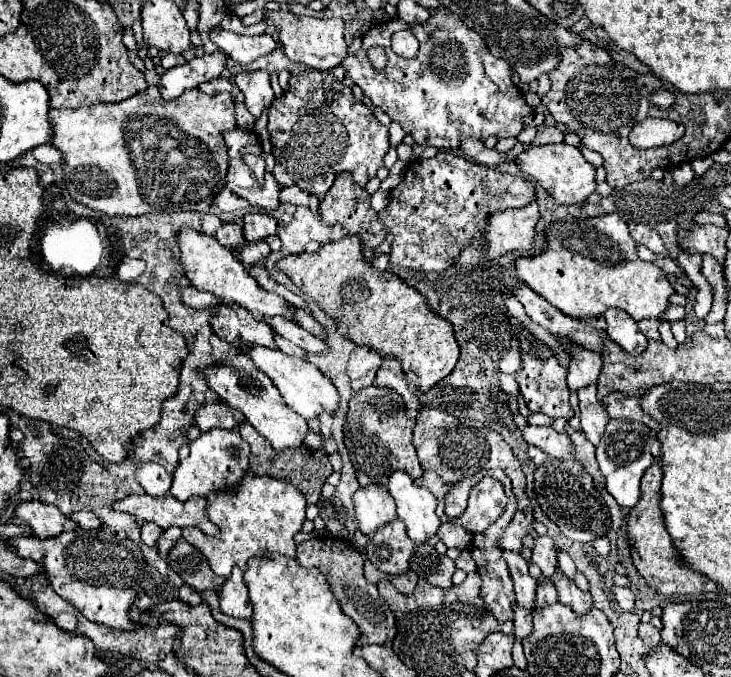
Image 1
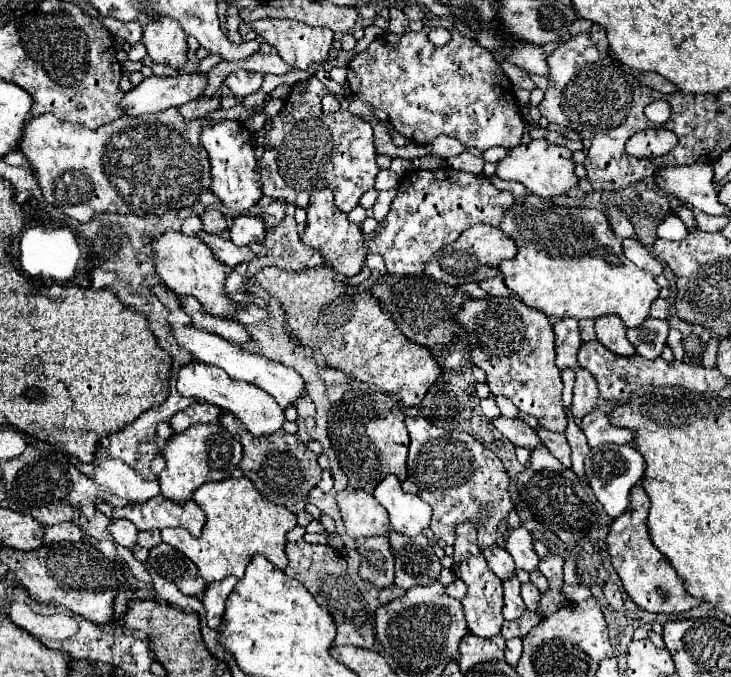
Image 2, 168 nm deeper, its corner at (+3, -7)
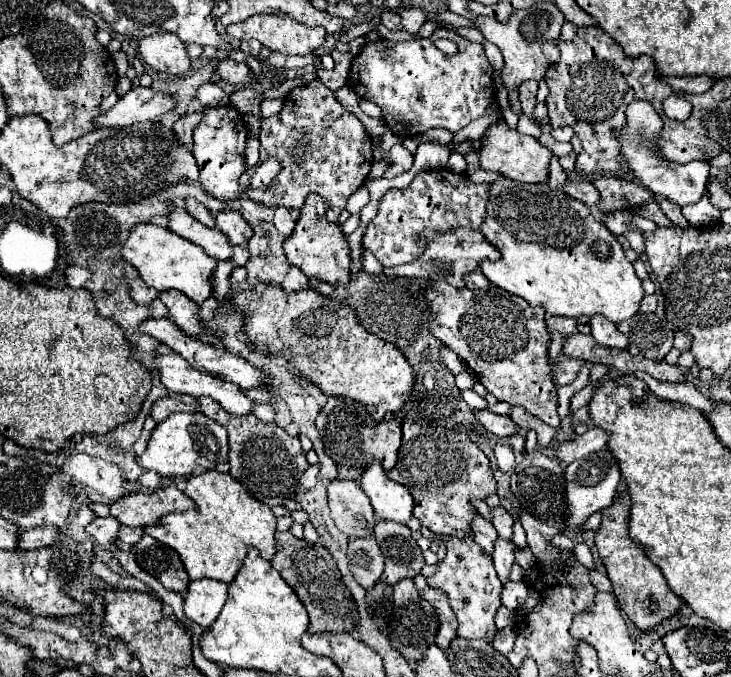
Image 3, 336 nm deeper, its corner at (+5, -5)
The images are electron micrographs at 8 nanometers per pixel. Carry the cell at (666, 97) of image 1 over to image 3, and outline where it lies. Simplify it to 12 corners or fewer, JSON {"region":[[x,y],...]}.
{"region":[[648,101],[616,135],[628,169],[654,195],[698,203],[710,165],[660,155],[662,119]]}

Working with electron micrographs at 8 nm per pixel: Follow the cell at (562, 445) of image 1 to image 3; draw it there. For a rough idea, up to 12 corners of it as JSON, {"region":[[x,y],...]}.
{"region":[[488,409],[474,415],[490,433],[510,437],[518,431],[508,415],[494,415]]}

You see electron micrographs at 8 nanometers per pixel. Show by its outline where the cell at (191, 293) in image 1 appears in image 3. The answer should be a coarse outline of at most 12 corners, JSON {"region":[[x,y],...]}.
{"region":[[128,279],[130,297],[136,303],[150,305],[156,289],[142,279]]}

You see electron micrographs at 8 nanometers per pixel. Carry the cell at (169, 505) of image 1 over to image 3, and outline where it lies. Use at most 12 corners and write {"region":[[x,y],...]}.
{"region":[[176,485],[128,493],[104,509],[122,525],[156,525],[194,509]]}

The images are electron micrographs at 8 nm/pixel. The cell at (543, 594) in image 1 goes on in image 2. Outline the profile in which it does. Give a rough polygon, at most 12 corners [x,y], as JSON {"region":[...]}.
{"region":[[522,585],[522,599],[530,611],[540,607],[540,589]]}

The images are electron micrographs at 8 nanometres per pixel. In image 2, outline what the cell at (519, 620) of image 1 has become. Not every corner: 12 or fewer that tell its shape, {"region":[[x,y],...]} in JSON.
{"region":[[504,581],[504,619],[518,621],[526,611],[520,581]]}

